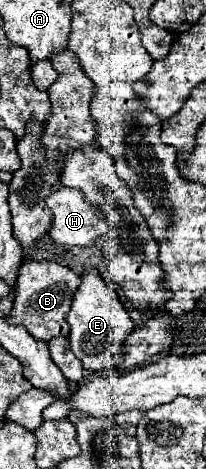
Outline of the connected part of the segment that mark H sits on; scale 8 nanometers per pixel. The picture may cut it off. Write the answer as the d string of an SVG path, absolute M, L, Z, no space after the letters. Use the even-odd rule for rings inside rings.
M62 187L46 199L46 205L54 215L48 235L62 247L90 245L110 229L100 209L86 203L78 189Z

